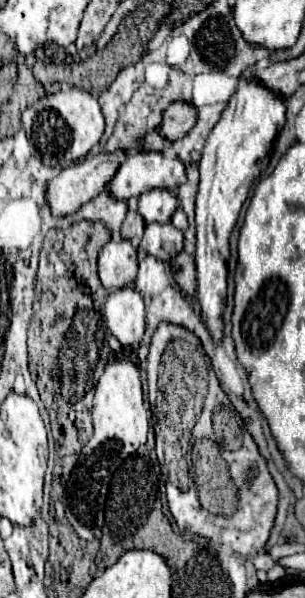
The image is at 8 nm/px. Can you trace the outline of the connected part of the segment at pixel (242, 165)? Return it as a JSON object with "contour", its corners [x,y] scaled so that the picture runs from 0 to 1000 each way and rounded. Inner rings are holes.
{"contour":[[[790,127],[725,201],[692,217],[666,261],[652,271],[659,304],[646,321],[639,361],[646,361],[646,498],[666,515],[666,538],[711,575],[731,562],[731,522],[744,505],[744,435],[751,435],[751,398],[777,375],[797,338],[816,318],[875,281],[882,261],[915,217],[934,207],[934,167],[902,154],[856,144],[823,127]]]}

